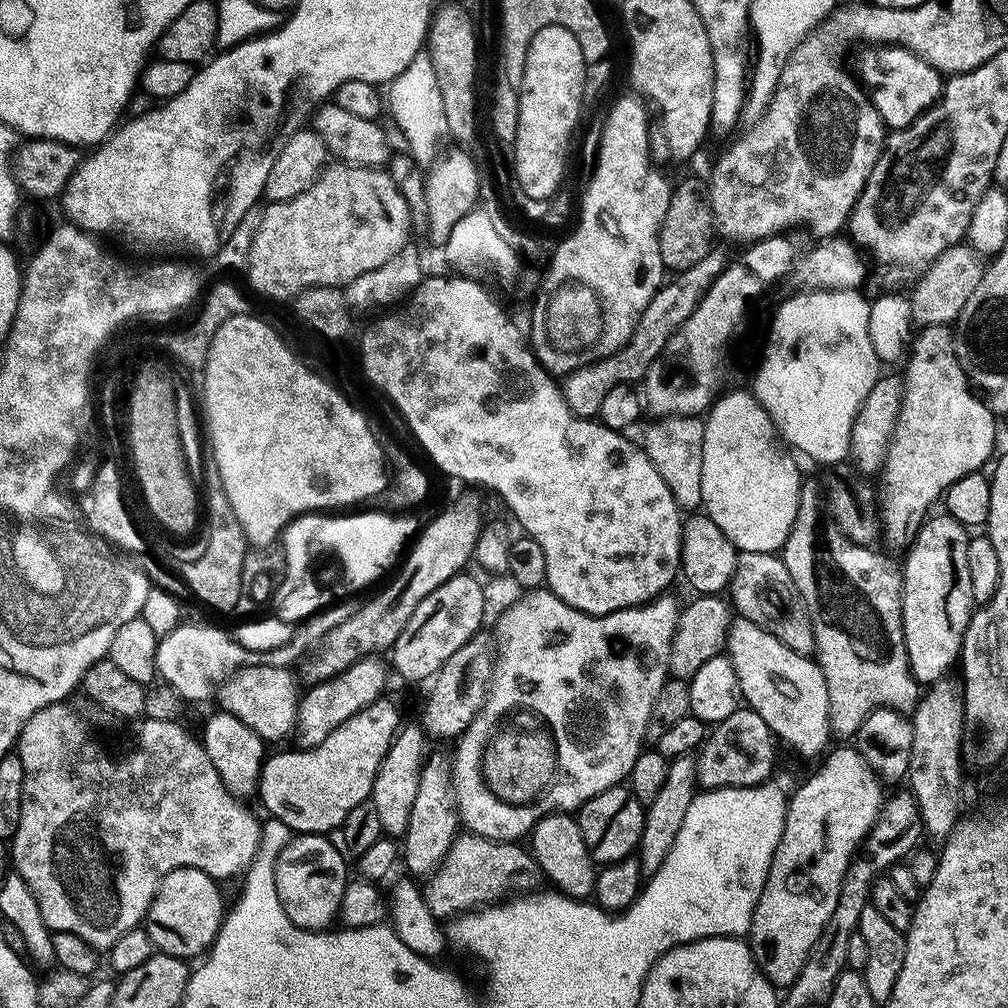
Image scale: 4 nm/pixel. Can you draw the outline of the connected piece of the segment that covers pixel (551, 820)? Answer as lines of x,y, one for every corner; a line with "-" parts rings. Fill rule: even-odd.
572,814
547,816
533,830
530,837
530,852
536,859
543,879
552,883
563,895
574,900
587,901
595,893
598,865
592,859
586,846
584,831
580,829
579,819

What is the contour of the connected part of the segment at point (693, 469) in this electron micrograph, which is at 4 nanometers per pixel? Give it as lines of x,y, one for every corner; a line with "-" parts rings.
673,416
660,418
644,432
642,447
644,453
654,462
658,474
662,474
662,482
670,486
670,494
674,494
676,504
681,510
696,510
703,505
702,466
704,465
704,426
705,421
691,416

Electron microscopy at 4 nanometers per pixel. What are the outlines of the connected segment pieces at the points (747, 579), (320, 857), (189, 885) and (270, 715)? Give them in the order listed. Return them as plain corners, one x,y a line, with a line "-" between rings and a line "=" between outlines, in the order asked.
746,552
739,557
736,573
733,574
730,600
738,609
743,619
762,626
770,634
774,634
790,650
794,650
803,656
812,656
816,650
816,635
812,632
812,618
808,615
803,603
792,604
792,596
797,595
798,581
790,574
790,570
784,565
779,555
771,552
758,553
=
296,834
284,847
282,854
276,857
276,896
282,902
290,922
307,932
327,932
333,927
331,924
341,915
344,895
350,883
345,853
328,840
331,839
324,834
=
179,868
169,874
160,884
146,921
146,931
155,951
187,962
199,961
216,943
226,919
220,888
217,881
197,868
=
262,663
256,667
243,667
223,681
218,692
219,707
234,714
250,730
259,734
265,742
284,740
296,730
296,715
300,710
301,689
296,689
296,680
287,667

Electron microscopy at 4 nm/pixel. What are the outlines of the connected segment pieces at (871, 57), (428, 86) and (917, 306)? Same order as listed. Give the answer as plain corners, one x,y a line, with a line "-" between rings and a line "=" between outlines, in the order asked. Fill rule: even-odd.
872,46
864,56
864,80
872,105
880,111
889,129
907,130
926,112
940,103
946,87
945,77
922,58
905,48
=
422,54
399,78
392,81
392,116
383,115
380,125
386,134
387,148
394,154
410,153
418,165
435,165
442,156
440,143
448,136
446,106
442,106
442,90
431,55
=
959,244
946,249
928,269
923,271
921,275
923,277
914,294
911,293
913,323
921,329
953,325
984,279
987,265
987,261
977,256
967,245

